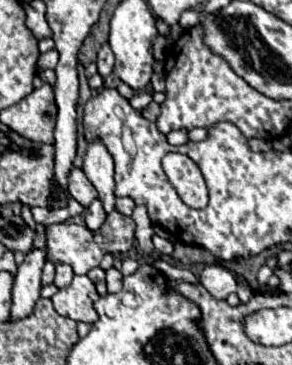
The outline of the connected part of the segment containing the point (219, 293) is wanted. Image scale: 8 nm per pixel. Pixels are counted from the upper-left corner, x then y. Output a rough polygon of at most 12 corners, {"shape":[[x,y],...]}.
{"shape":[[206,265],[200,283],[214,299],[238,289],[234,273]]}

